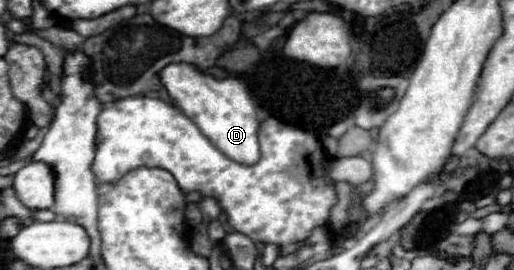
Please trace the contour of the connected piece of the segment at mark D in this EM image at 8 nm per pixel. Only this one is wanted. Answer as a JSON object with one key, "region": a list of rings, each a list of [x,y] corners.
{"region":[[[169,64],[169,68],[161,70],[161,82],[183,114],[189,116],[225,156],[245,166],[259,162],[261,150],[257,138],[257,110],[247,86],[239,78],[225,78],[225,82],[219,82],[213,76],[201,74],[191,64]]]}

